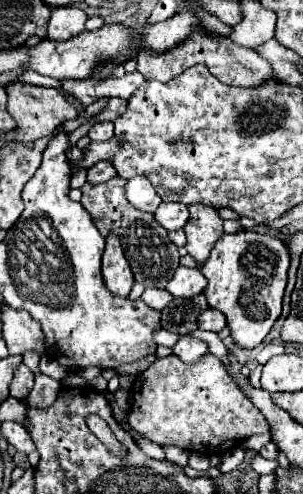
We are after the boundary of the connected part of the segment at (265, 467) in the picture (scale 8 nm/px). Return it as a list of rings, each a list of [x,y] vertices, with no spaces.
[[[255,456],[253,458],[253,462],[251,462],[251,468],[261,476],[261,474],[273,474],[273,470],[279,466],[279,462],[277,460],[267,460],[267,458],[263,458],[263,456]]]

